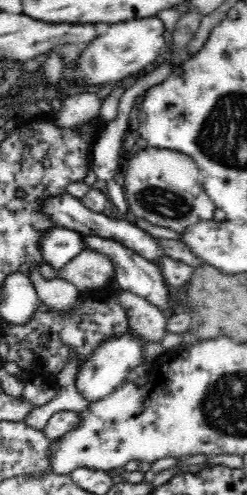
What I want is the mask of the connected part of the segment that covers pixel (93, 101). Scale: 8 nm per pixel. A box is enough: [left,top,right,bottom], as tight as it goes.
[55,92,103,128]

